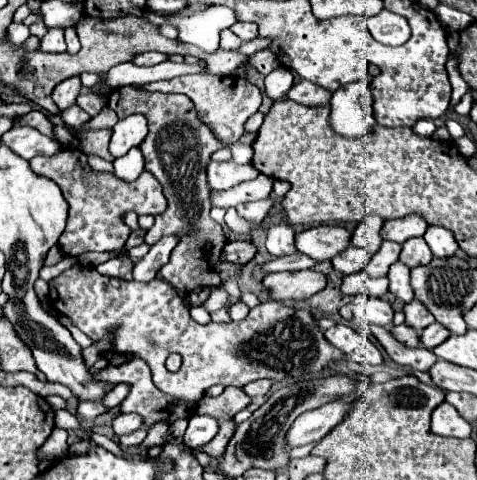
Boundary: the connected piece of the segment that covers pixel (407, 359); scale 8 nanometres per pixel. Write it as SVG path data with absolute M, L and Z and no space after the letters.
M370 325L370 331L382 343L382 347L390 355L390 359L396 361L400 367L414 369L414 371L430 371L430 367L436 363L436 355L430 349L424 349L424 347L410 349L410 347L398 343L398 341L394 341L388 327Z

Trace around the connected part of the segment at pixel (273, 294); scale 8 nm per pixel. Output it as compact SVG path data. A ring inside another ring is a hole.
M312 269L294 273L282 271L266 275L262 285L268 291L268 297L274 301L286 301L286 299L296 301L296 299L308 299L314 293L322 291L322 287L326 285L326 277Z

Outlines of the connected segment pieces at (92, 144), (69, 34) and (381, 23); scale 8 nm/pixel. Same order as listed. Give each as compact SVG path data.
M98 129L98 131L86 131L80 133L80 149L84 153L94 153L100 155L106 161L112 161L114 157L108 151L108 141L110 141L110 129Z
M68 27L64 31L66 35L66 45L68 45L68 53L78 53L80 51L80 41L78 41L78 35L76 35L76 29L74 27Z
M382 11L370 19L366 19L366 25L372 33L372 37L382 45L404 45L410 39L410 25L402 15L396 15L392 11Z

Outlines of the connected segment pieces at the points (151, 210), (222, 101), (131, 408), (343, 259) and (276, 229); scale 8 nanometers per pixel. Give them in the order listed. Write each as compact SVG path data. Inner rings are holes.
M60 147L58 153L50 157L34 157L30 159L30 167L34 173L44 175L58 183L62 189L70 209L68 209L68 225L64 233L58 239L58 245L62 251L72 251L72 237L76 237L74 245L84 247L84 249L96 249L96 251L116 251L118 255L112 257L110 261L98 265L98 271L108 277L118 277L118 279L132 279L132 261L130 257L120 251L124 249L126 237L130 235L130 227L122 221L122 217L128 211L136 211L137 214L149 214L156 216L166 211L166 197L162 191L162 185L150 171L142 171L142 175L136 181L122 181L112 173L104 171L94 171L88 163L86 157L80 149L68 149Z
M198 73L198 75L182 75L168 81L148 83L144 87L146 91L160 91L160 93L184 93L194 103L198 117L202 123L208 125L208 129L214 133L218 141L224 145L232 145L240 139L244 133L244 125L250 115L254 115L262 103L262 93L256 85L248 83L240 77L214 77L210 73Z
M134 357L124 365L118 367L106 367L104 371L96 373L98 381L108 381L112 385L118 385L122 381L130 383L132 389L128 397L122 401L120 409L122 413L138 413L144 417L144 427L156 423L156 421L166 421L172 423L178 415L174 413L162 413L174 399L170 395L162 395L162 391L156 389L152 383L151 371L145 361Z
M348 247L346 251L342 251L340 255L336 255L332 259L332 265L336 271L340 271L342 275L350 275L356 271L362 271L368 263L370 255L358 247Z
M286 223L280 225L272 225L268 229L268 239L266 239L266 249L270 255L274 257L284 257L284 255L292 255L296 251L294 245L294 229Z

